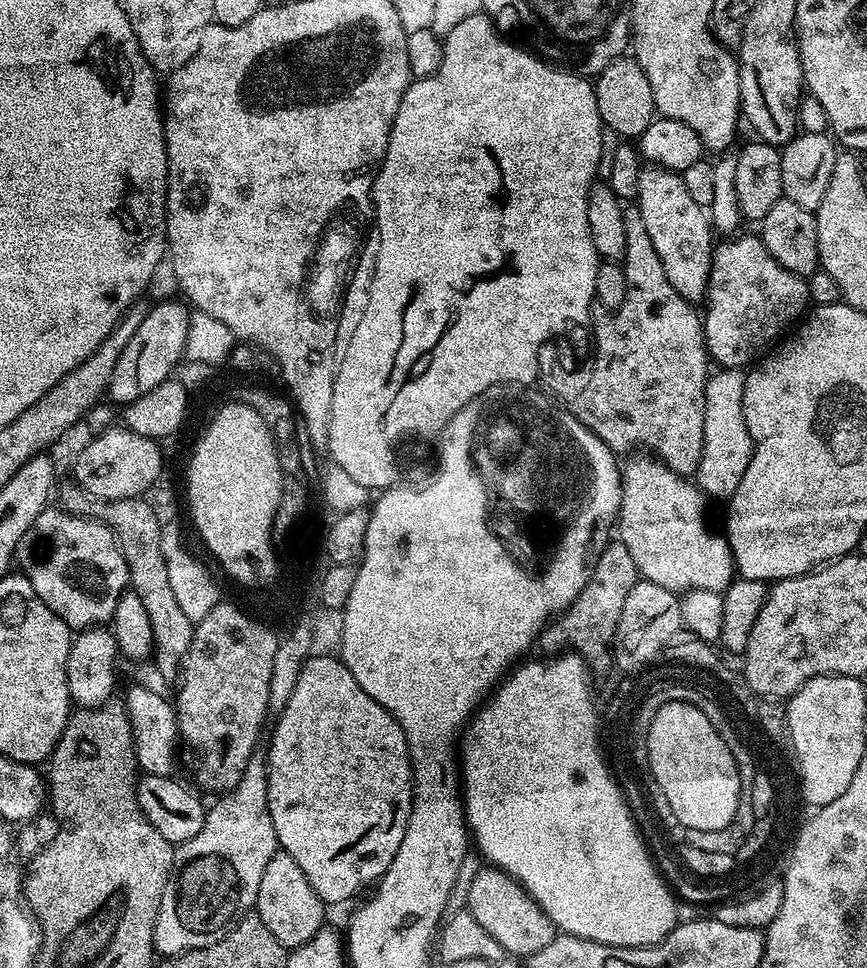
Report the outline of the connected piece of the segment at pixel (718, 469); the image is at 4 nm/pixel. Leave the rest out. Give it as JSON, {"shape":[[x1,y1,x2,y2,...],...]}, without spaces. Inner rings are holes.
{"shape":[[720,368,713,371,704,391,704,417,702,418,702,458,694,473,695,483,705,497,727,498,738,490,742,474,750,455,750,441,742,398,746,390,746,375,739,368]]}

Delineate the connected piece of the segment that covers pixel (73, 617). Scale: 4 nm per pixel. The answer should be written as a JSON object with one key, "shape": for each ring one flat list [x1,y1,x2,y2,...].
{"shape":[[49,506,38,518,34,518,34,526,22,534,22,542,16,544,15,563,20,564,19,571,34,586,34,594,42,598,62,622,66,622,73,630,83,630,104,626,111,621,114,610,118,606,120,596,129,591,128,567,120,547,116,544,116,533,99,518,91,518,84,514,65,512,60,506]]}

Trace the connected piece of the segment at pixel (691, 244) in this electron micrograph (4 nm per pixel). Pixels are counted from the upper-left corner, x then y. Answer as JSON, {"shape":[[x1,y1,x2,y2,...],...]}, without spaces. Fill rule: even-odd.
{"shape":[[655,166,641,167,635,203,642,214,642,222,646,222,650,242,654,242,658,258,662,258,662,270,666,270,666,278,670,278,670,286,674,286,674,290,678,290,689,304,699,305,699,300,701,303,708,295,714,247,714,229,709,213,690,198,680,173]]}

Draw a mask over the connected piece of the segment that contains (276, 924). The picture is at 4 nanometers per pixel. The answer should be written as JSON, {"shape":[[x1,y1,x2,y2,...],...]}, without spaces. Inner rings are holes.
{"shape":[[277,850,262,873,254,907,255,915,266,922,266,930,270,930,274,938,278,938,285,950,301,948,303,944,310,942,310,938,314,938,316,932,325,927,324,911,324,901,318,898,310,882,306,882,306,874,302,874,298,862,294,862,290,854]]}

